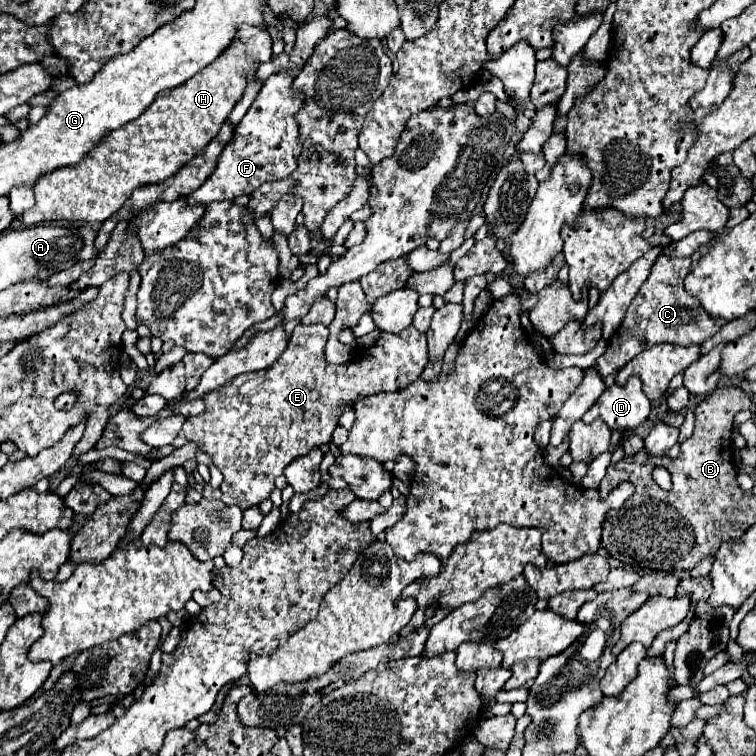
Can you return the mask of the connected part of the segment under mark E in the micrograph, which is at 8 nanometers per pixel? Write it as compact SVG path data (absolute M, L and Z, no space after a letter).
M297 325L285 353L275 361L273 367L255 373L243 373L231 379L231 383L215 389L203 397L207 409L197 417L189 417L173 441L175 447L181 447L183 441L197 441L203 453L213 457L215 467L223 473L223 501L227 505L237 505L241 509L255 507L261 501L269 499L275 489L275 479L283 475L283 469L295 461L319 449L321 445L331 441L335 427L339 425L339 415L347 407L355 407L355 399L363 399L367 395L375 395L381 391L399 391L419 379L421 371L427 365L427 341L425 335L415 331L415 327L407 327L401 333L381 333L375 345L357 347L353 357L347 363L331 365L325 359L325 343L329 339L329 329L325 325Z

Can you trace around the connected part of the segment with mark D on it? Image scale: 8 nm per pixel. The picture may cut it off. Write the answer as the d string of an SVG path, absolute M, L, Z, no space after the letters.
M629 377L623 387L607 387L595 405L583 415L583 423L603 419L611 431L631 431L647 421L651 401L641 389L639 377Z

